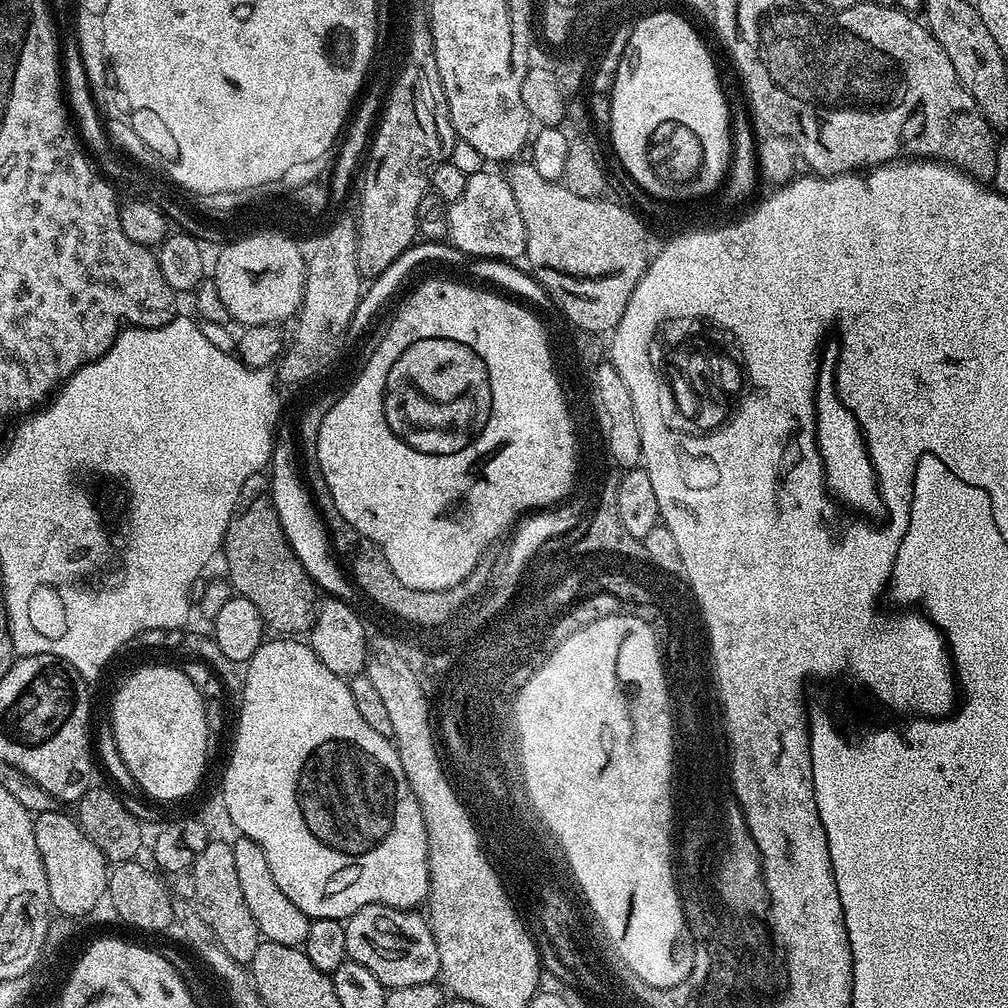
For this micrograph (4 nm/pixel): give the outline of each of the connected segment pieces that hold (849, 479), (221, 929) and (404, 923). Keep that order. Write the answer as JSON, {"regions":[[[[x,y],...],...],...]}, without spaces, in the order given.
{"regions":[[[[843,410],[817,411],[816,444],[824,463],[824,483],[829,493],[845,509],[853,508],[856,511],[853,513],[873,518],[882,512],[882,489],[878,483],[878,473],[868,453],[868,441],[864,439],[864,432],[854,414]]],[[[209,839],[206,850],[202,850],[202,854],[198,854],[193,862],[190,875],[196,895],[195,911],[210,926],[226,952],[240,964],[247,965],[254,958],[254,950],[258,950],[262,937],[260,927],[254,922],[254,914],[250,914],[250,906],[246,906],[246,898],[242,898],[242,885],[238,883],[231,843],[227,839]]],[[[385,904],[362,906],[362,910],[348,917],[344,924],[348,959],[358,962],[358,966],[366,966],[366,970],[370,970],[370,974],[374,974],[374,978],[378,978],[378,982],[382,982],[382,986],[389,990],[433,983],[441,975],[440,955],[431,923],[425,917],[423,920],[420,914],[416,910],[395,908]]]]}

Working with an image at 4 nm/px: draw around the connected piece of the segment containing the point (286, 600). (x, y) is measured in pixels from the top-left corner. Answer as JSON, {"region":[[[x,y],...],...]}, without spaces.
{"region":[[[255,472],[250,478],[246,478],[246,482],[242,482],[240,497],[232,511],[228,531],[224,537],[222,552],[223,555],[228,555],[228,576],[233,584],[231,587],[239,595],[250,598],[254,606],[258,606],[258,610],[264,616],[265,625],[272,627],[273,624],[280,634],[304,634],[311,629],[318,611],[318,589],[305,574],[303,566],[288,545],[274,506],[272,481],[264,472]]]}

